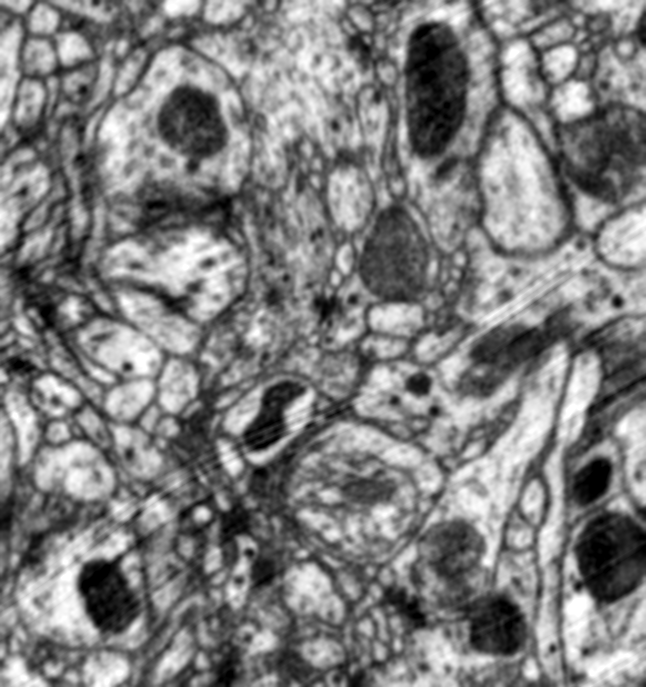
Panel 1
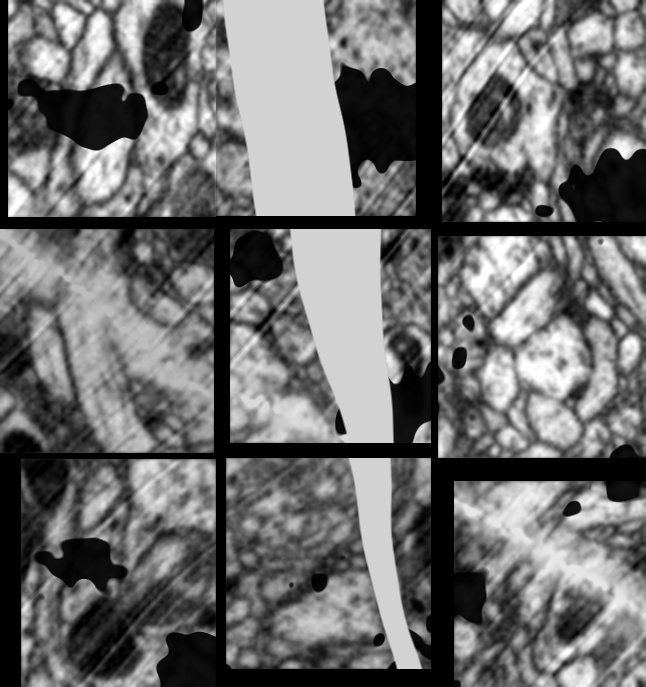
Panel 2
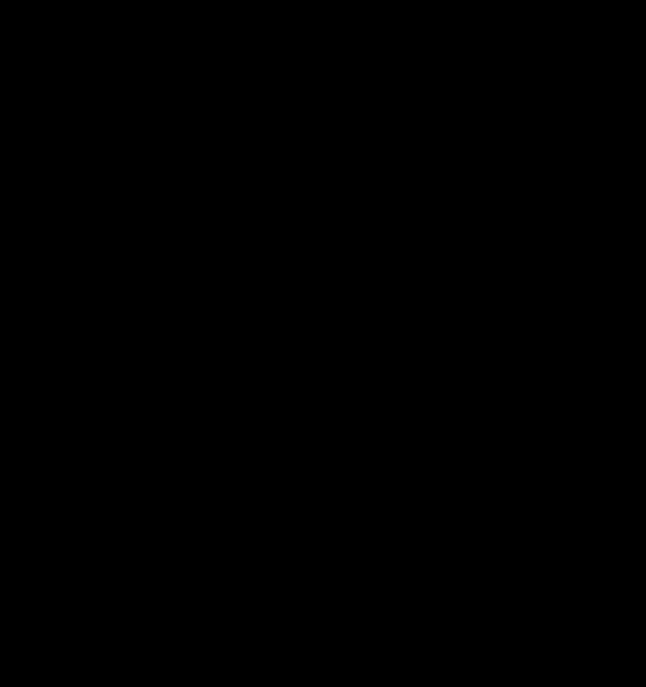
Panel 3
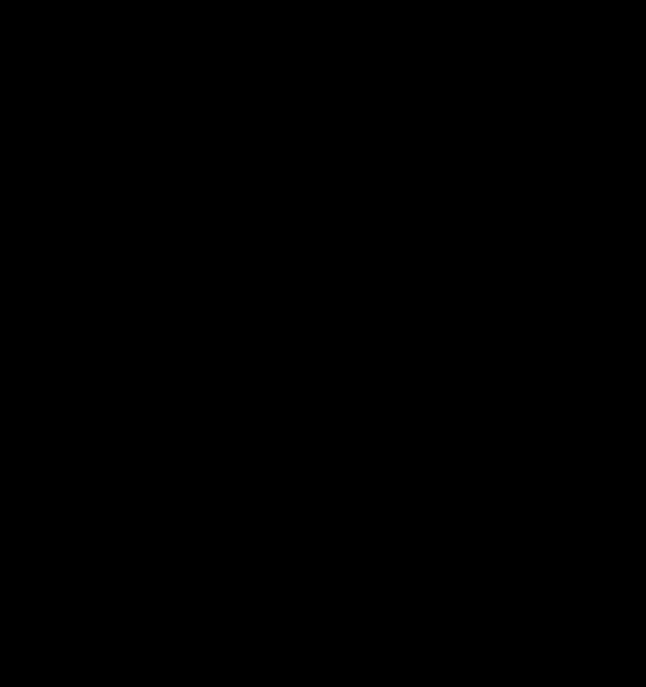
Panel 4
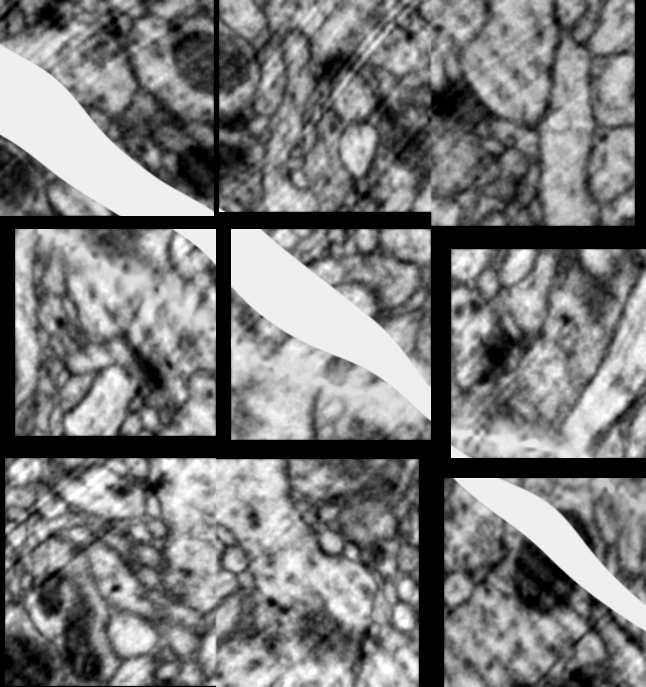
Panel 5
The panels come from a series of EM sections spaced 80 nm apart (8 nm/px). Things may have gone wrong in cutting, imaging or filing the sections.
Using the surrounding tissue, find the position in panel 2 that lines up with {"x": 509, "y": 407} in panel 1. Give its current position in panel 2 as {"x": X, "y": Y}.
{"x": 129, "y": 388}

